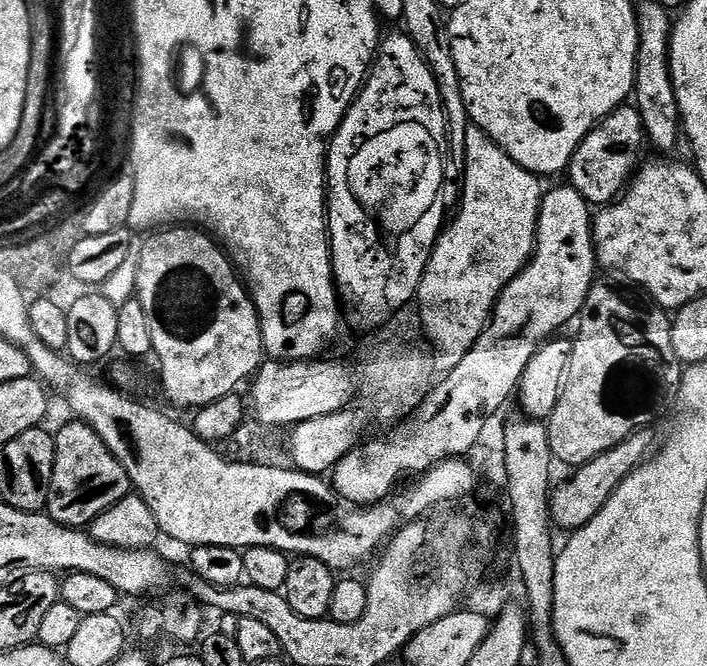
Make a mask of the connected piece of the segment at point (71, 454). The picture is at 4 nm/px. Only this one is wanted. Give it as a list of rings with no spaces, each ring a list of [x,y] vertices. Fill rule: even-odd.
[[[71,422],[59,433],[55,433],[56,457],[54,474],[48,491],[47,515],[65,524],[68,528],[83,529],[91,525],[110,506],[114,506],[126,495],[130,485],[126,470],[104,445],[93,428],[83,422]]]

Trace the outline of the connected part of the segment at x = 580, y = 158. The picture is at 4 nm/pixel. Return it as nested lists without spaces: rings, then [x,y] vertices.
[[[621,106],[595,124],[578,145],[566,169],[567,183],[582,194],[589,205],[607,206],[628,187],[641,163],[643,148],[646,148],[646,137],[640,111],[634,106]]]

